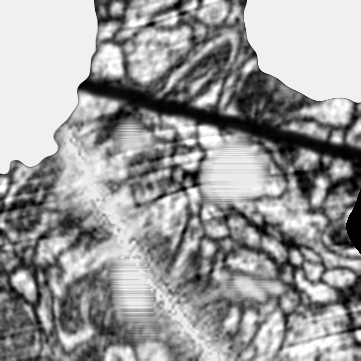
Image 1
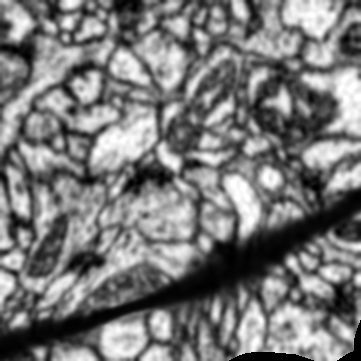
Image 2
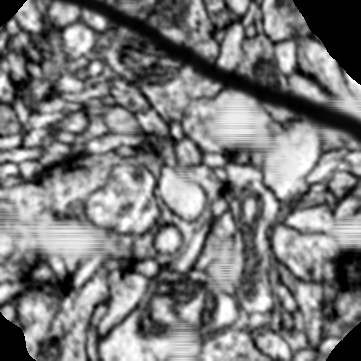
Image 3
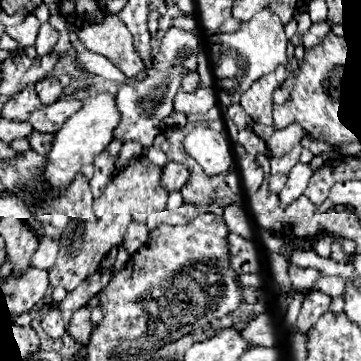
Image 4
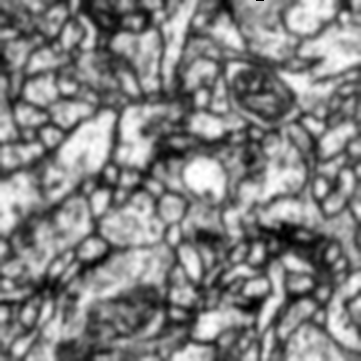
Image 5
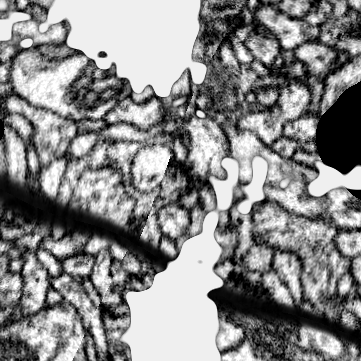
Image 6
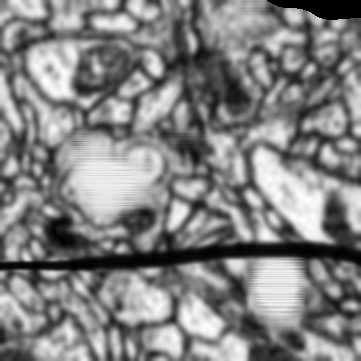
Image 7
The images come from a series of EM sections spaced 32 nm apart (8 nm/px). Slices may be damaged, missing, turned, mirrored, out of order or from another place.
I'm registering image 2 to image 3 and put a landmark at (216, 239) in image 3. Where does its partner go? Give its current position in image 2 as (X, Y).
(225, 140)

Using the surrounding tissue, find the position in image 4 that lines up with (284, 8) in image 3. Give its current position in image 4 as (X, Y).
(14, 292)

